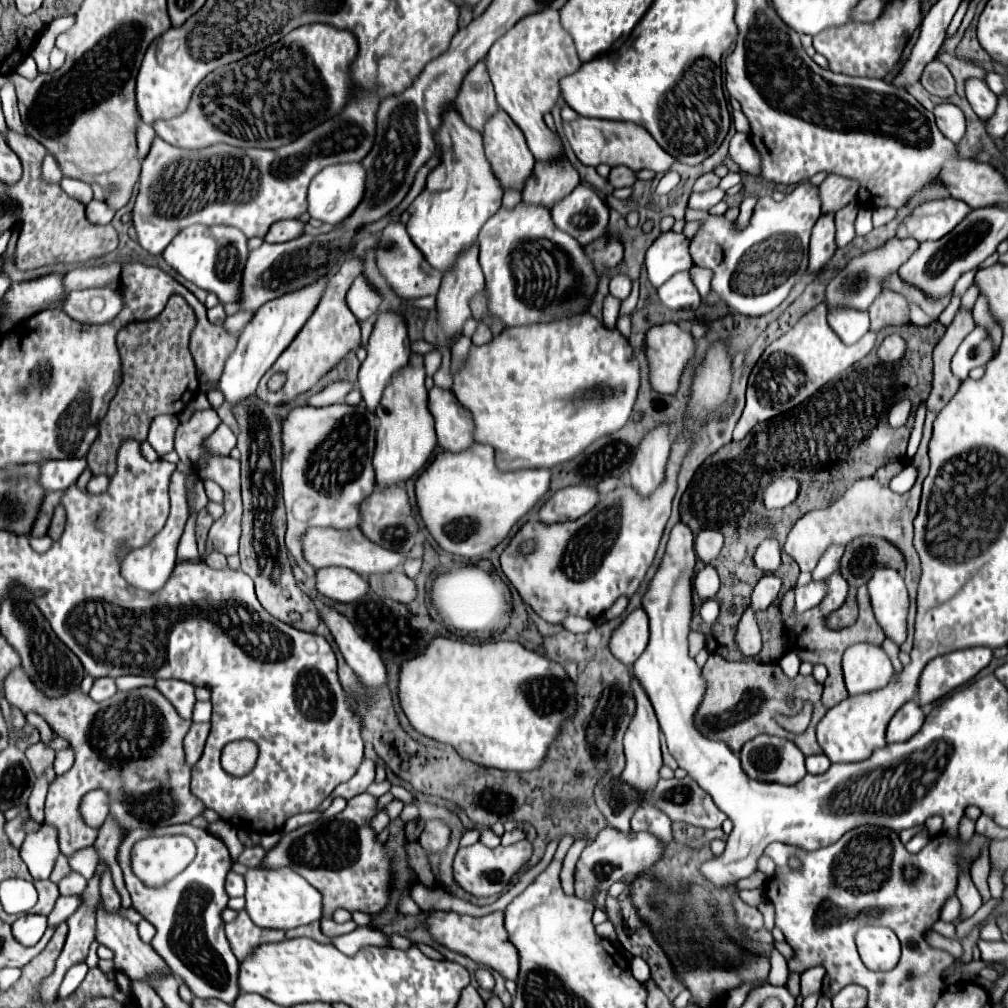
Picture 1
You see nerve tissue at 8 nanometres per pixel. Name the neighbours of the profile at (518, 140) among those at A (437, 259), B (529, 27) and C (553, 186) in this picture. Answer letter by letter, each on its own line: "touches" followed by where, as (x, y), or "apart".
A: touches (489, 162)
B: touches (521, 132)
C: touches (530, 178)

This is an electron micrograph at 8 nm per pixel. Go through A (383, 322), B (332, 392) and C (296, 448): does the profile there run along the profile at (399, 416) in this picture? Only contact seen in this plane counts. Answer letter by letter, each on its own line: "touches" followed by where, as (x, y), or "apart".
A: touches (391, 381)
B: apart
C: touches (373, 451)

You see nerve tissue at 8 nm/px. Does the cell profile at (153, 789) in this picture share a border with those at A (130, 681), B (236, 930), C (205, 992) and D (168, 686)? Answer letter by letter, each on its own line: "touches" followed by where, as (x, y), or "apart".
A: touches (135, 688)
B: apart
C: touches (157, 827)
D: touches (171, 703)

